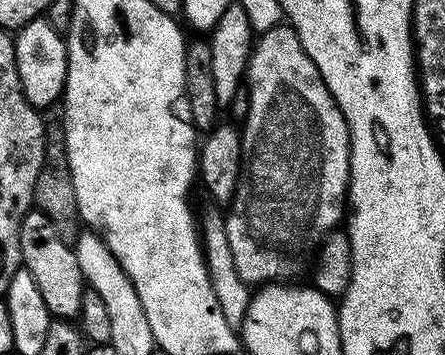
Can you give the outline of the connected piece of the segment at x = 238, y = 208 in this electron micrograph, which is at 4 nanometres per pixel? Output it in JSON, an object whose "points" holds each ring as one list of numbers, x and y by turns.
{"points":[[281,23,254,38,251,58,247,61,245,84,249,91,249,109,245,118,247,126,242,126,241,129,243,134,243,164,239,171,239,182,235,188,235,196,229,202,231,213,229,209,226,214,227,235,238,275,247,286,262,287,268,283,279,283,284,279,294,278,291,276,302,267,303,260,307,256,308,260,323,244,328,233,344,220,345,206,347,205,347,184,351,178,349,175,351,144,349,143,349,127,329,91,329,87,325,87,325,79,321,79,321,71,317,71,313,59,309,59,309,55,305,51,305,47,301,47,301,39,297,39,297,35,290,24]]}

